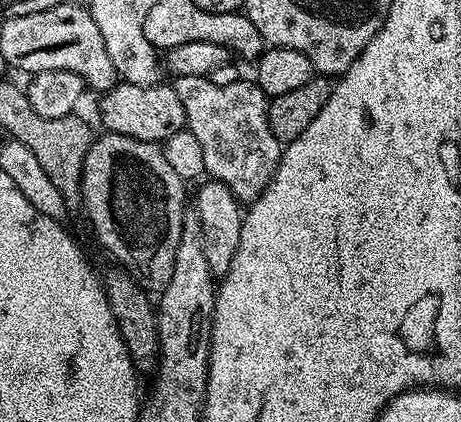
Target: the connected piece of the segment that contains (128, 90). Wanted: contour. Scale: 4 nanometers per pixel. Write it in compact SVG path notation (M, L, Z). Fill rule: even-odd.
M118 81L109 90L100 95L101 103L97 114L101 117L104 129L111 134L131 136L135 140L147 140L164 144L175 132L186 129L183 100L173 91L172 85L154 84L140 86L130 82Z

